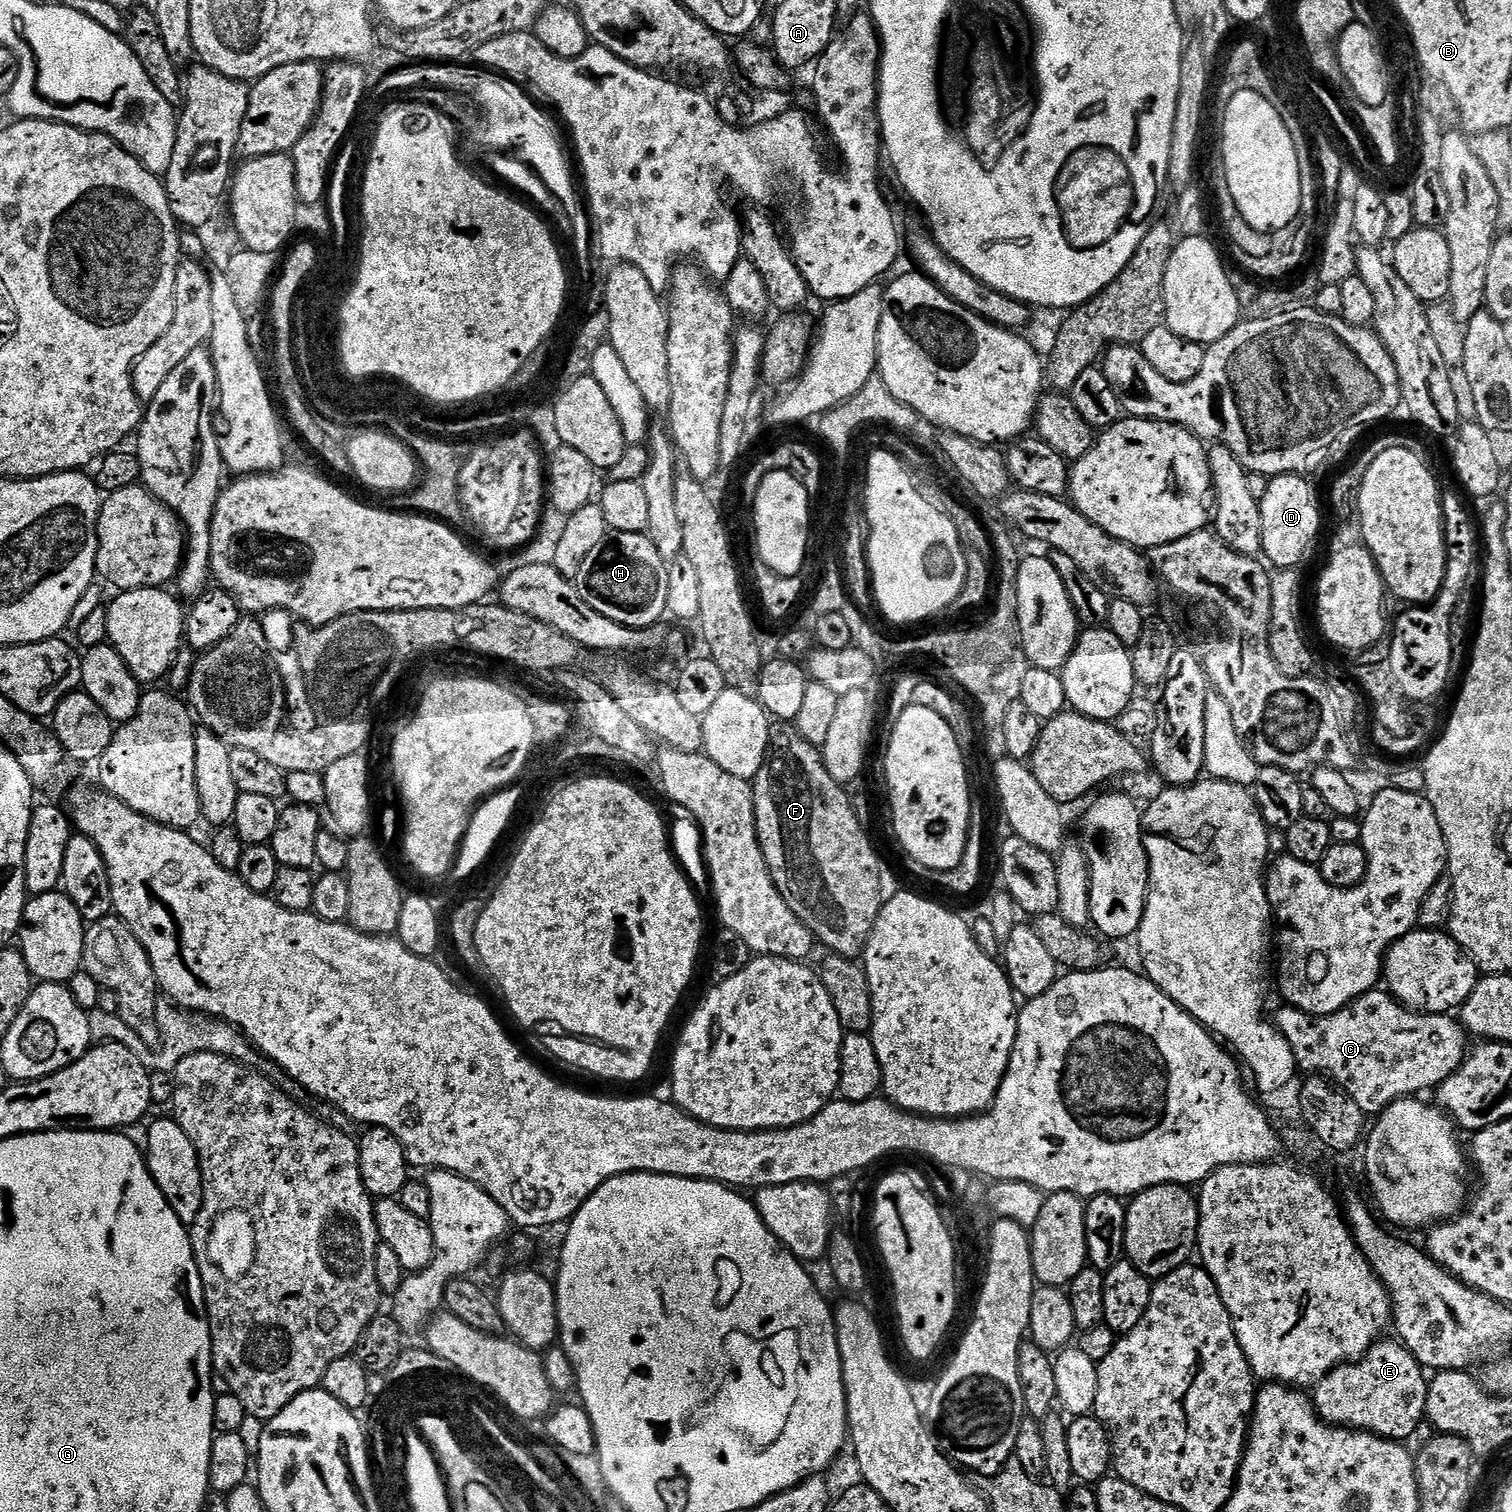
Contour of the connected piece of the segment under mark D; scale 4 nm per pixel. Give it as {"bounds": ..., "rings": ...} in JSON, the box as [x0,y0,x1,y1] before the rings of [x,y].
{"bounds":[1260,474,1320,569],"rings":[[[1295,474],[1273,476],[1267,481],[1264,497],[1260,499],[1262,514],[1260,551],[1263,559],[1273,569],[1297,567],[1301,563],[1299,560],[1307,554],[1308,547],[1315,542],[1316,535],[1320,532],[1320,504],[1316,501],[1316,492],[1312,489],[1310,481],[1311,479]]]}

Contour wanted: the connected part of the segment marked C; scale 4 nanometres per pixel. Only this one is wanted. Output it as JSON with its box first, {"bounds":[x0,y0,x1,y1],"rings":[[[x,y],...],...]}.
{"bounds":[1274,990,1470,1114],"rings":[[[1384,990],[1367,992],[1329,1016],[1307,1016],[1302,1010],[1291,1006],[1281,1009],[1274,1016],[1274,1023],[1294,1050],[1297,1069],[1301,1073],[1319,1074],[1335,1082],[1350,1098],[1354,1098],[1354,1102],[1358,1102],[1358,1106],[1366,1114],[1379,1114],[1395,1100],[1424,1094],[1420,1092],[1427,1088],[1439,1088],[1442,1082],[1446,1082],[1446,1078],[1450,1078],[1450,1074],[1454,1074],[1462,1066],[1470,1048],[1469,1033],[1464,1031],[1464,1025],[1459,1019],[1438,1012],[1413,1012]]]}

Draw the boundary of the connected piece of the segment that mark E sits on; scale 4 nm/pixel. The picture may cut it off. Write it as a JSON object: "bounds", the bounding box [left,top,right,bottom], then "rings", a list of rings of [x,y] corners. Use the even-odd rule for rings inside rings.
{"bounds":[1310,1338,1429,1442],"rings":[[[1381,1338],[1372,1349],[1358,1360],[1339,1364],[1333,1372],[1327,1372],[1316,1385],[1310,1399],[1316,1406],[1320,1419],[1337,1428],[1354,1428],[1362,1432],[1373,1432],[1384,1440],[1408,1442],[1426,1420],[1426,1398],[1429,1377],[1423,1364],[1416,1361],[1414,1354],[1399,1339]]]}

